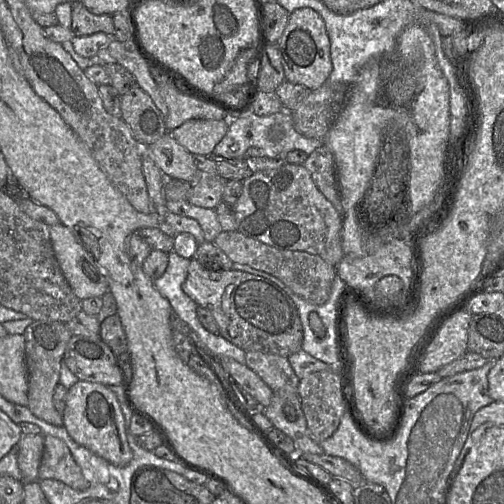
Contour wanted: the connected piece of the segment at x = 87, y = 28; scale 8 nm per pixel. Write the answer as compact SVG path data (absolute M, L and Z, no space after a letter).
M82 1L72 3L71 17L72 24L70 29L75 36L86 36L103 32L113 37L115 33L112 15L93 14L84 6Z

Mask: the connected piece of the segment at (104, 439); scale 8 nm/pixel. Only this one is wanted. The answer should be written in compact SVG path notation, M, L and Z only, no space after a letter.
M79 380L67 391L62 417L63 426L79 445L119 467L131 461L133 453L128 443L125 417L117 395L109 387Z

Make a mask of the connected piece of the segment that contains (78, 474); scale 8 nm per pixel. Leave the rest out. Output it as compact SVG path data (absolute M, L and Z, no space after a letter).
M44 436L44 450L38 480L54 479L75 490L86 488L86 480L66 444L54 436Z

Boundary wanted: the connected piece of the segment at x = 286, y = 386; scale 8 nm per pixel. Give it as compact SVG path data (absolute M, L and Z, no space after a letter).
M249 351L245 364L254 371L275 394L297 393L299 378L288 358L277 354Z

